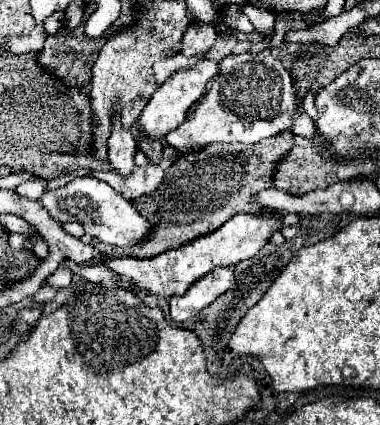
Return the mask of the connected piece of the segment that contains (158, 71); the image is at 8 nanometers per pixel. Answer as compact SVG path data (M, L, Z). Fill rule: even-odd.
M181 53L173 55L173 57L167 57L167 59L161 59L153 65L153 71L155 71L155 79L157 79L157 85L163 85L173 73L181 71L181 69L191 69L195 67L199 61L203 61L205 55L195 55L195 57L185 57Z

